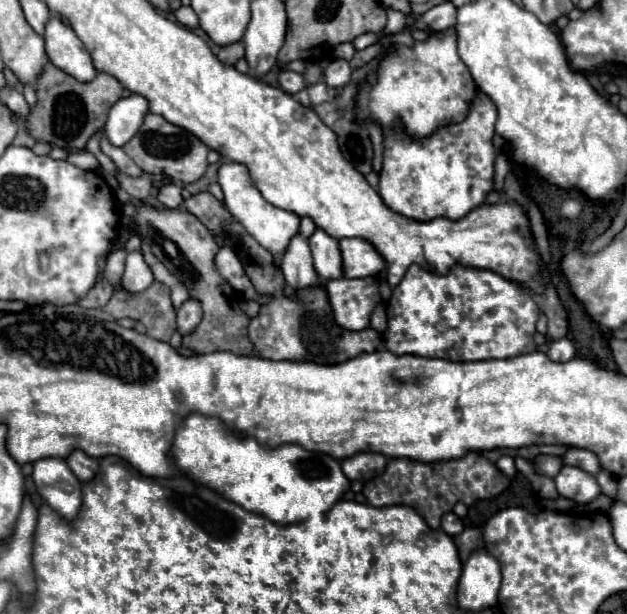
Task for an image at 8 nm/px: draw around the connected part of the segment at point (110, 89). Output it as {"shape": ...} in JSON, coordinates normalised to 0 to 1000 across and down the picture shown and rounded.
{"shape":[[[81,101],[69,107],[65,124],[56,137],[59,147],[59,169],[49,173],[43,189],[43,212],[46,218],[81,238],[94,238],[100,244],[132,244],[139,228],[164,208],[171,195],[174,176],[193,160],[196,140],[187,127],[174,121],[155,121],[145,134],[123,134],[116,124],[97,117]]]}

